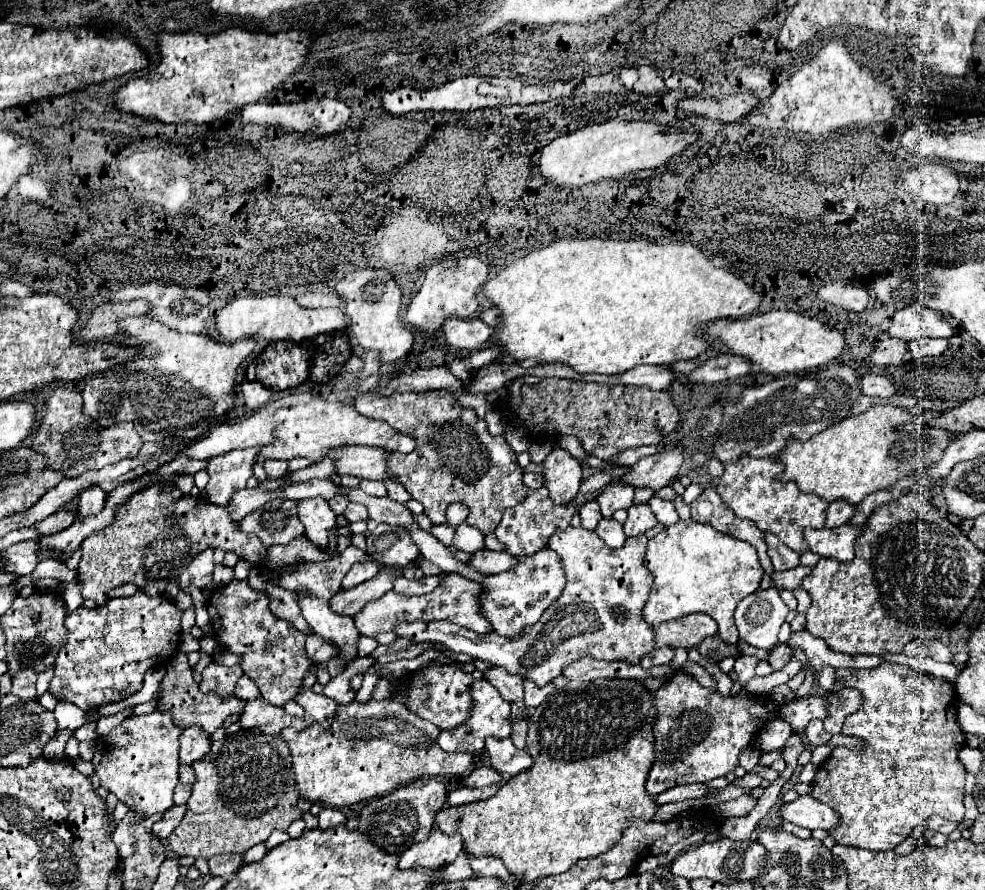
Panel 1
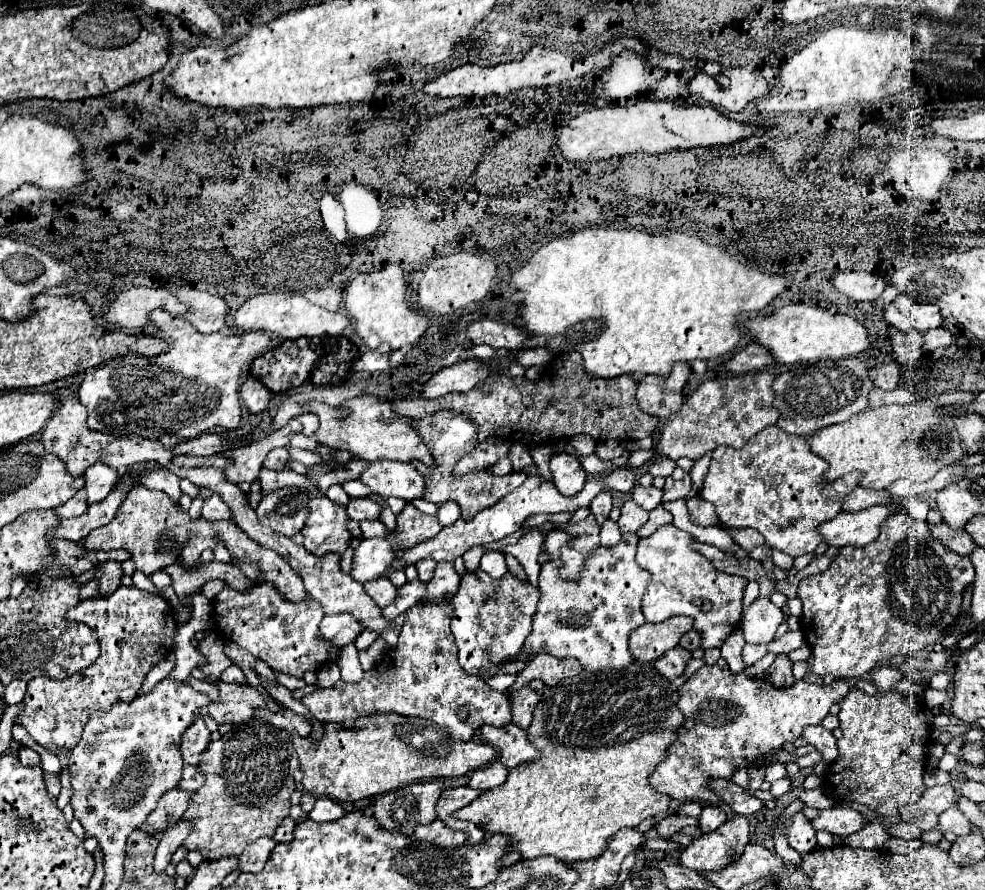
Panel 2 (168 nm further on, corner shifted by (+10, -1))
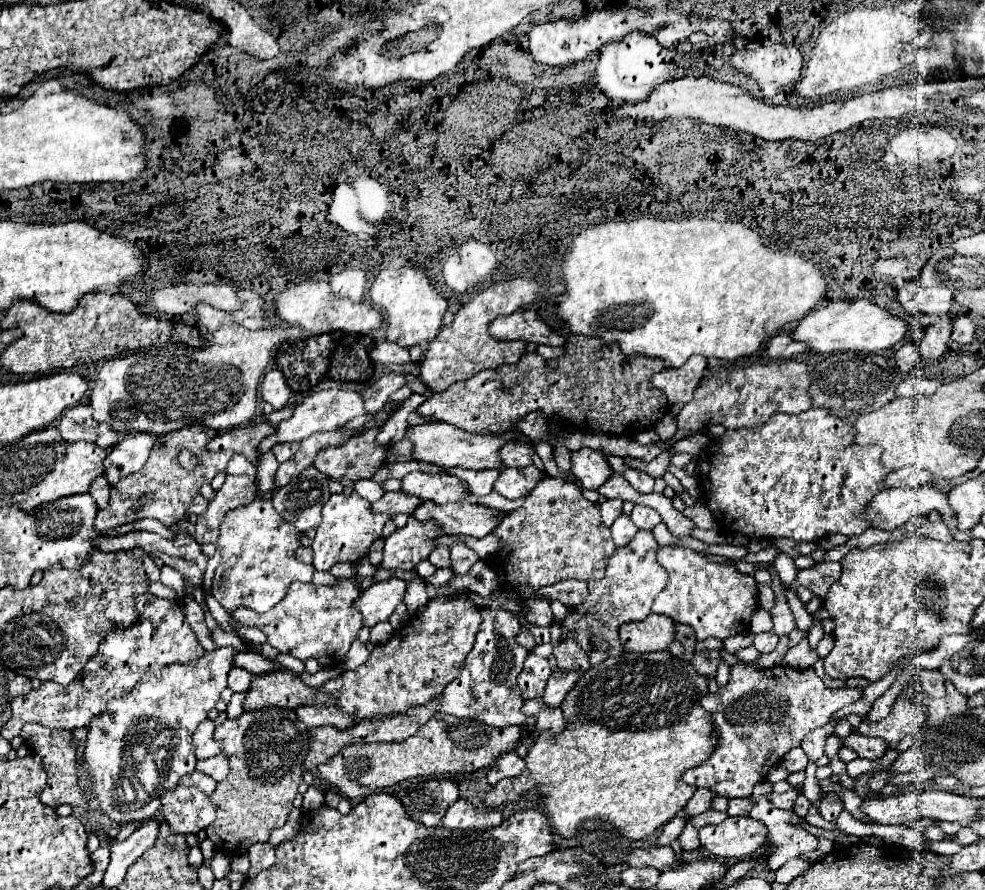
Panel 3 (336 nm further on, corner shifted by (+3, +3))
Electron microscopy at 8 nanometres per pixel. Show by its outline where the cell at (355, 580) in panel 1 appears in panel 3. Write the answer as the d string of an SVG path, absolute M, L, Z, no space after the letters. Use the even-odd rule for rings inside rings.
M414 516L408 518L408 524L396 530L384 544L384 570L402 568L412 570L418 562L428 560L430 552L436 548L434 540L444 536L438 522L420 522Z

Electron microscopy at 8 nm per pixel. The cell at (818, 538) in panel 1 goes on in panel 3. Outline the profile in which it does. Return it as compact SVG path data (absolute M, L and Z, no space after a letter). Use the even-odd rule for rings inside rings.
M926 484L926 486L918 486L918 488L888 488L882 490L880 494L874 496L874 500L868 504L868 520L874 528L882 528L882 530L896 530L900 526L904 526L908 520L916 518L916 516L926 516L930 510L940 512L944 524L948 526L950 534L954 540L966 540L966 532L960 532L956 526L956 512L952 510L952 506L948 504L948 494L942 492L936 484Z

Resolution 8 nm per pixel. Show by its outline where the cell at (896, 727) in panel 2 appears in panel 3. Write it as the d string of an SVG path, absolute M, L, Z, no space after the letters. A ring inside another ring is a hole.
M896 700L888 718L880 722L866 722L866 718L862 718L858 732L862 736L880 736L890 748L894 748L904 736L914 734L924 724L924 720L926 716L920 706L912 704L910 700Z

